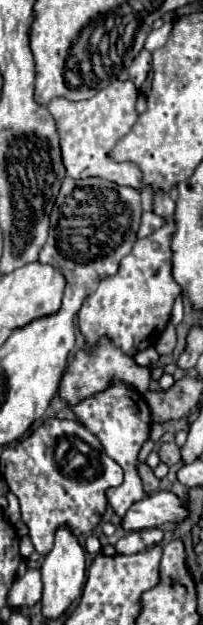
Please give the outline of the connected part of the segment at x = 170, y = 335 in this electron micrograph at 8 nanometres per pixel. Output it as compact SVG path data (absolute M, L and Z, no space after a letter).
M169 322L169 324L167 324L167 328L165 328L165 332L161 334L159 342L155 344L155 348L157 348L157 352L159 352L159 354L171 354L171 352L173 352L173 348L175 348L175 342L177 342L175 326Z

